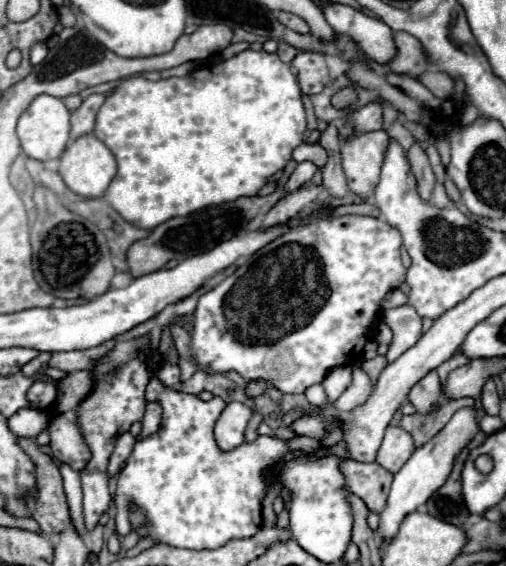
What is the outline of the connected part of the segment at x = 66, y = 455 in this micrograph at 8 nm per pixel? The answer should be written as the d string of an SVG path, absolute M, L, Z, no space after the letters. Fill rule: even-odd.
M56 415L50 425L50 449L54 457L62 463L68 463L74 471L82 471L88 463L88 457L92 457L88 445L84 445L84 435L80 433L78 425L70 421L66 415Z

